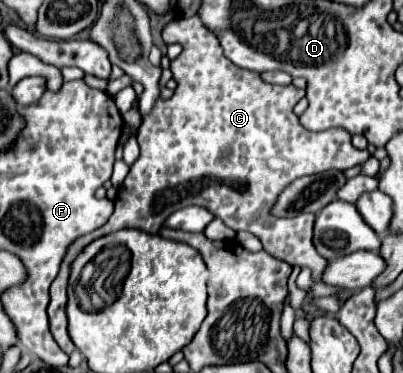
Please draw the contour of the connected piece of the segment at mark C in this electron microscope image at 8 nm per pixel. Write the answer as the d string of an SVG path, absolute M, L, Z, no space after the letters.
M200 17L190 19L174 19L170 21L164 31L162 39L166 43L180 43L182 53L172 61L170 71L174 73L174 79L178 83L174 95L170 99L158 99L152 113L144 117L142 127L138 131L138 145L140 145L140 157L130 167L130 173L122 187L118 189L116 209L108 223L104 223L100 229L86 233L78 237L70 249L66 251L66 257L60 265L58 277L50 285L50 305L48 305L48 317L50 317L50 331L60 345L64 353L72 353L76 347L70 341L70 335L66 331L66 287L68 287L68 275L70 275L70 263L74 257L94 239L108 235L118 229L142 229L148 233L158 233L166 217L174 209L182 209L188 205L200 205L212 211L214 217L222 219L230 229L234 231L250 231L256 237L260 237L264 251L270 253L276 259L282 259L286 263L296 263L300 267L310 267L314 283L322 283L322 269L326 269L328 261L314 249L314 213L298 215L298 217L274 217L274 201L278 201L280 191L286 189L296 177L302 175L314 175L328 169L340 169L346 171L358 163L364 163L370 153L358 151L350 143L350 133L346 129L330 129L312 133L306 131L298 117L292 113L292 107L304 97L304 89L298 89L294 85L270 85L260 79L258 73L246 71L236 67L232 61L228 61L222 53L222 45L206 25L202 25Z

